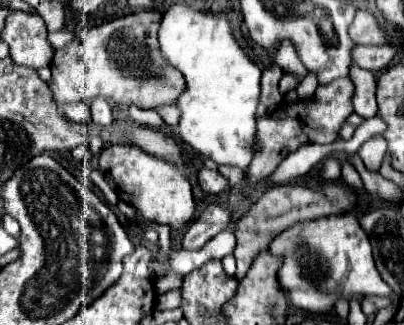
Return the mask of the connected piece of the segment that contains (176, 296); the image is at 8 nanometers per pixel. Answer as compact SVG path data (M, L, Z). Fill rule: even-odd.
M171 289L163 295L157 295L157 301L155 301L155 307L157 309L175 309L175 307L181 307L183 303L183 293L181 289Z

